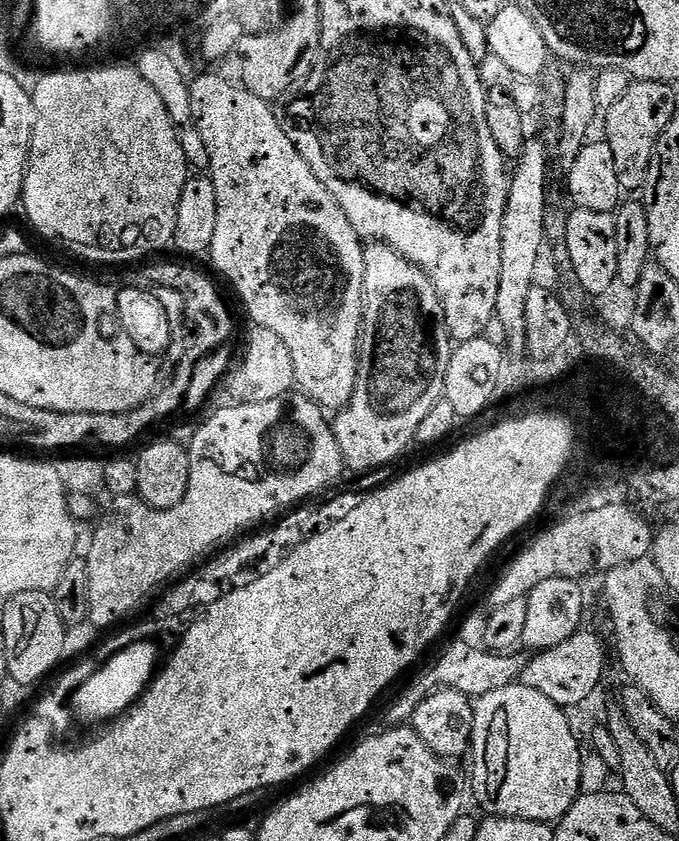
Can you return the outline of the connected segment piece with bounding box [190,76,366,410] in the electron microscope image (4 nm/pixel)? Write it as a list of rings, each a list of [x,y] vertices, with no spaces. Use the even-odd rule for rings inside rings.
[[[200,76],[196,81],[193,79],[190,84],[191,119],[194,121],[194,127],[199,132],[202,142],[206,142],[206,154],[210,154],[207,171],[214,182],[214,194],[218,194],[218,226],[214,226],[214,242],[210,249],[212,264],[232,283],[233,290],[240,295],[240,300],[244,303],[249,318],[253,320],[251,323],[258,328],[274,330],[274,334],[278,334],[278,338],[282,338],[282,342],[286,342],[286,350],[290,350],[290,358],[294,361],[295,387],[321,408],[339,410],[350,402],[350,398],[354,394],[356,375],[360,369],[360,352],[358,347],[356,348],[356,340],[358,344],[364,326],[364,275],[366,274],[364,257],[366,248],[365,245],[360,245],[363,244],[362,237],[354,230],[350,218],[346,218],[346,210],[342,210],[342,206],[338,206],[334,194],[330,194],[330,190],[326,190],[326,186],[322,186],[322,182],[318,182],[314,170],[310,170],[310,166],[302,158],[302,154],[298,154],[294,142],[290,142],[290,138],[286,138],[286,130],[282,130],[276,117],[277,109],[269,101],[258,98],[247,88],[239,83],[236,84],[231,84],[230,81],[223,80],[220,76]]]

